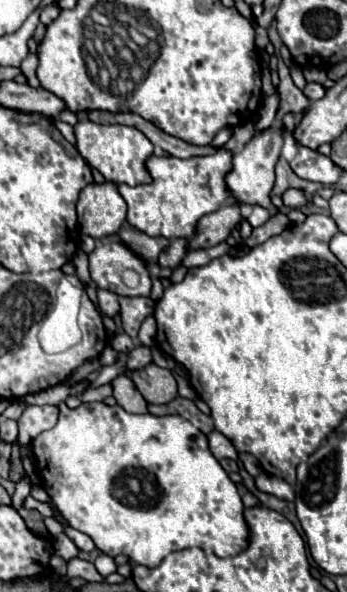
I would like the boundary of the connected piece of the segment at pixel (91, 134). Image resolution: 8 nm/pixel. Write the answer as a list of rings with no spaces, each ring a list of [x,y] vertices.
[[[81,120],[75,126],[75,136],[77,136],[79,154],[89,162],[89,166],[97,168],[105,176],[105,180],[113,184],[129,184],[129,186],[151,182],[145,162],[153,154],[153,144],[147,140],[147,136],[141,130],[121,124],[103,126],[91,120]]]

